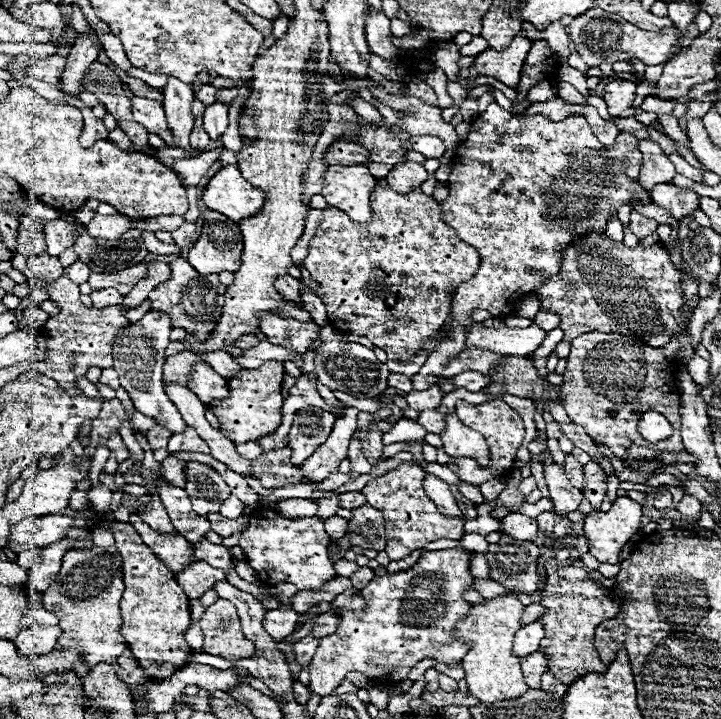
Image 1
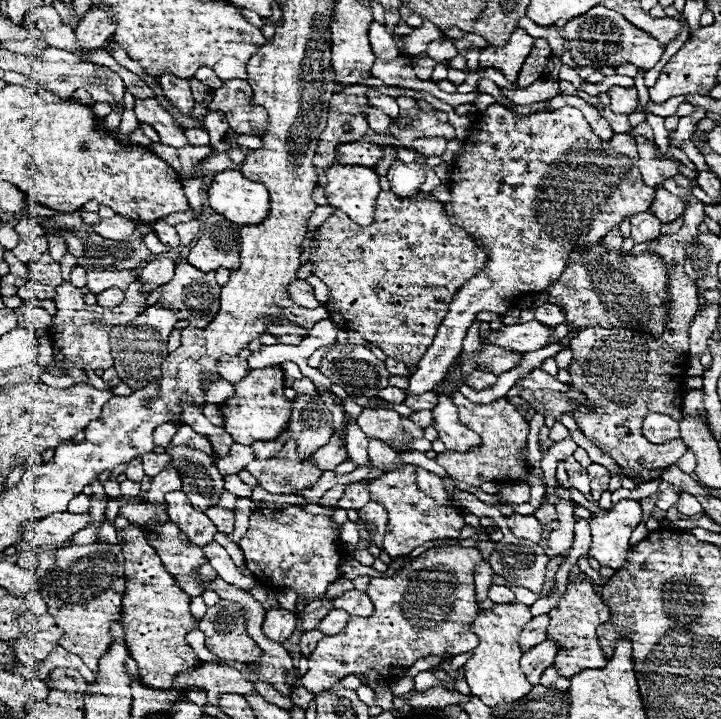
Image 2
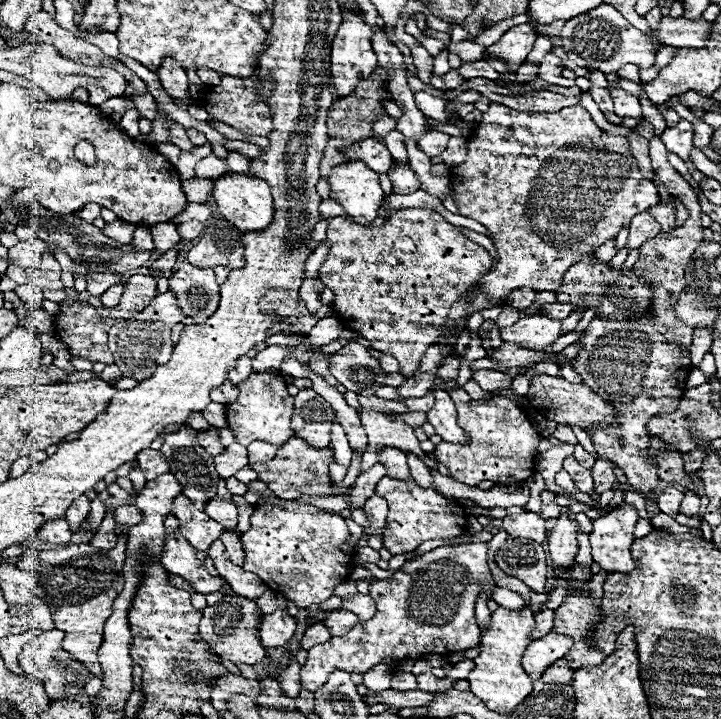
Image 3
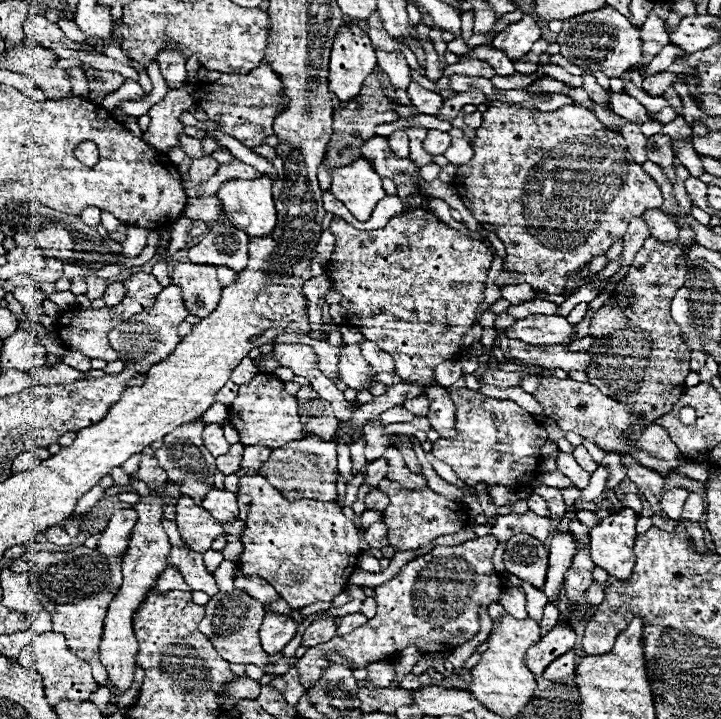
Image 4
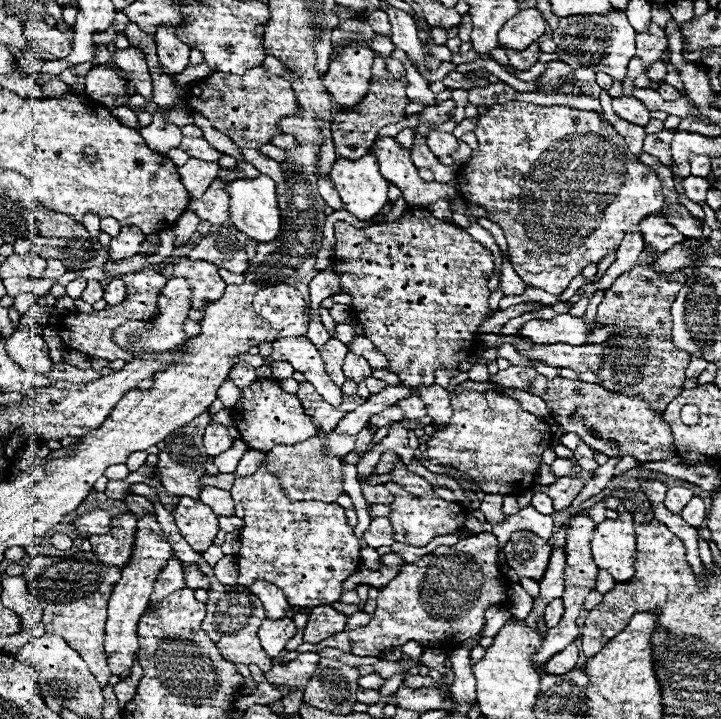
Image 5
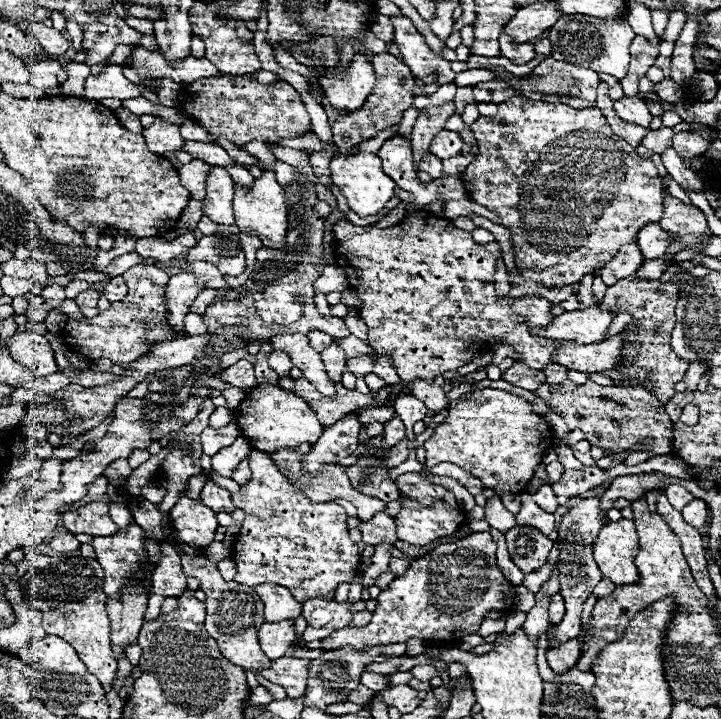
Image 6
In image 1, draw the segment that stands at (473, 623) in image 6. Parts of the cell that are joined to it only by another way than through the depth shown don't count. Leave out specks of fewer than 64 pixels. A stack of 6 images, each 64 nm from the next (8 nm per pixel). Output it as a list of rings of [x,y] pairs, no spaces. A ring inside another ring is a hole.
[[[460,548],[450,550],[432,550],[426,552],[418,564],[404,572],[388,574],[388,576],[374,576],[360,594],[366,600],[364,610],[344,610],[344,608],[330,608],[336,616],[340,616],[340,622],[336,626],[334,634],[328,634],[320,638],[318,650],[314,654],[314,660],[310,662],[310,690],[314,690],[320,696],[328,696],[338,684],[346,678],[348,672],[360,672],[366,678],[388,678],[392,682],[404,682],[408,678],[408,672],[424,658],[432,658],[436,662],[444,662],[448,666],[460,664],[462,658],[468,652],[466,644],[460,644],[454,640],[454,624],[464,618],[470,610],[468,602],[462,598],[466,590],[472,588],[472,576],[468,570],[468,558],[470,552]]]

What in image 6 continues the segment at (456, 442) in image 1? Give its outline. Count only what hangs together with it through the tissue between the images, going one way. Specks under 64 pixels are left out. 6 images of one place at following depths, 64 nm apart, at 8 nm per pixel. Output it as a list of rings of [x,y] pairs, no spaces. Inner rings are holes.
[[[418,380],[410,386],[412,396],[420,398],[422,402],[426,402],[428,410],[432,410],[434,414],[440,414],[444,410],[448,410],[448,400],[446,400],[446,392],[442,390],[442,386],[436,384],[428,384],[424,380]]]

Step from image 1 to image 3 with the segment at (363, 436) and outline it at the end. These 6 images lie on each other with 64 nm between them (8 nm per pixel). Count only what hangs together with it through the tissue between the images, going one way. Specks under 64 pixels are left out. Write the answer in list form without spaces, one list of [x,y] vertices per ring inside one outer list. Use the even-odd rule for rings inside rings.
[[[380,448],[378,450],[378,462],[386,466],[386,474],[392,478],[408,478],[408,464],[406,464],[406,454],[398,448]]]

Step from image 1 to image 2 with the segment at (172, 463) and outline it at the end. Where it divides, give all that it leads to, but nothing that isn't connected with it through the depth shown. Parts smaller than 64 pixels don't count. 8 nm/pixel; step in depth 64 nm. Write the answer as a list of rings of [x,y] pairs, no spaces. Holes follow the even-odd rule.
[[[168,462],[168,464],[166,464],[166,468],[164,468],[158,476],[154,476],[154,478],[152,478],[150,490],[146,492],[146,494],[148,494],[148,500],[144,500],[144,504],[160,504],[160,506],[164,508],[164,504],[162,504],[162,494],[168,494],[168,492],[172,492],[172,490],[180,490],[180,488],[182,488],[180,474],[178,474],[176,466],[172,466],[172,462]]]

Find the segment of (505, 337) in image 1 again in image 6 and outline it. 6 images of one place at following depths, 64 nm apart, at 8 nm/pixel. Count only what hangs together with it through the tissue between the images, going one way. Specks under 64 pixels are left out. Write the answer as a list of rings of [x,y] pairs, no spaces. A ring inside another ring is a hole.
[[[586,308],[582,312],[562,312],[544,328],[530,328],[534,336],[550,340],[572,340],[580,344],[602,342],[614,314],[600,308]]]

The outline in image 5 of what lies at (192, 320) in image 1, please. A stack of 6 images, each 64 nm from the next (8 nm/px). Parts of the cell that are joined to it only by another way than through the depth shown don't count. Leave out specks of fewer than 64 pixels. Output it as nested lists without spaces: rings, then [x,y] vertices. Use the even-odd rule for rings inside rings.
[[[182,258],[174,266],[174,276],[176,278],[188,278],[188,286],[192,290],[192,308],[206,308],[220,294],[224,292],[226,284],[218,276],[218,268],[212,266],[210,262],[192,262],[188,258]]]

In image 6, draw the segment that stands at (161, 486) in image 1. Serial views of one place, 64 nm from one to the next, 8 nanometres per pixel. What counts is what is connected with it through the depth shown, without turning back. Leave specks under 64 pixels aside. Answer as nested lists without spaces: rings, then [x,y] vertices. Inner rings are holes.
[[[182,496],[178,504],[170,510],[170,516],[178,536],[192,548],[200,550],[200,548],[206,548],[210,542],[214,542],[218,520],[216,520],[216,514],[200,500]]]

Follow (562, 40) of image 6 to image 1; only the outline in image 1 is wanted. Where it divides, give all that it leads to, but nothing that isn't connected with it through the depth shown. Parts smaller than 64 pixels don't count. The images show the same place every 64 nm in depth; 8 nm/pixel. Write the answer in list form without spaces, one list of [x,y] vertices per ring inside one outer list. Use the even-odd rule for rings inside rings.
[[[592,8],[574,18],[574,22],[568,26],[568,34],[576,46],[576,52],[580,52],[582,60],[588,62],[590,66],[600,66],[602,62],[614,64],[614,62],[632,60],[632,58],[642,60],[646,66],[654,66],[654,64],[664,64],[672,60],[676,54],[692,46],[692,38],[698,36],[698,28],[692,22],[684,32],[676,24],[672,24],[668,30],[662,30],[662,32],[644,32],[632,26],[630,22],[626,22],[624,18],[620,18],[618,14],[604,12],[602,8]]]

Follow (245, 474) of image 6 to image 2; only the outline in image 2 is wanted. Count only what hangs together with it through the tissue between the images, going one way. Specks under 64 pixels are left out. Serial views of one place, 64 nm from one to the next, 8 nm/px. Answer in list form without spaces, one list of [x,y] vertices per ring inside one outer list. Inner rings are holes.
[[[284,430],[284,434],[280,434],[280,438],[274,438],[272,442],[254,442],[252,448],[256,452],[256,458],[258,460],[264,460],[264,458],[272,458],[276,452],[280,452],[280,448],[284,446],[284,442],[288,440],[288,434]]]

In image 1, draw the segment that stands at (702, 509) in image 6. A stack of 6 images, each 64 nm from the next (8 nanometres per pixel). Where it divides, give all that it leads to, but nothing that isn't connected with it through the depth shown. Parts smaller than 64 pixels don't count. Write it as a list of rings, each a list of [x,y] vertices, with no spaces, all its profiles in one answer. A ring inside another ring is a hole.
[[[684,494],[684,498],[678,502],[676,510],[686,514],[686,516],[696,516],[696,514],[702,512],[702,504],[696,498],[692,498],[690,494]]]

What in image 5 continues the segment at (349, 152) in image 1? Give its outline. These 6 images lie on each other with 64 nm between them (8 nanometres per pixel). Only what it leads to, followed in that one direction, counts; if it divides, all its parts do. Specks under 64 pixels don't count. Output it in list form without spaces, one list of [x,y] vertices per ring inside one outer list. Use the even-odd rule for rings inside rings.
[[[376,138],[376,142],[368,148],[368,152],[378,160],[378,168],[380,168],[380,174],[388,180],[388,182],[392,182],[392,184],[396,184],[400,190],[402,190],[402,194],[404,194],[404,198],[406,198],[406,202],[410,204],[410,206],[418,206],[418,208],[426,208],[430,202],[434,202],[434,200],[448,200],[448,198],[460,198],[460,190],[458,190],[458,184],[456,184],[455,180],[452,182],[448,182],[448,184],[438,184],[438,182],[424,182],[420,176],[418,176],[418,168],[412,162],[412,158],[410,158],[410,152],[408,150],[402,150],[396,142],[394,142],[394,138]]]

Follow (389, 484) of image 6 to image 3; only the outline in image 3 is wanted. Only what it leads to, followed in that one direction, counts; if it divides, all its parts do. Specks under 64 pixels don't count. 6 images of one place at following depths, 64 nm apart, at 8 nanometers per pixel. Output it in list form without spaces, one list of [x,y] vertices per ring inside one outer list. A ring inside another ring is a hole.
[[[372,496],[366,500],[364,508],[362,508],[366,514],[368,514],[368,520],[370,520],[370,528],[374,530],[364,530],[366,536],[382,536],[384,532],[384,526],[386,526],[386,510],[388,510],[388,504],[384,498],[380,496]]]

